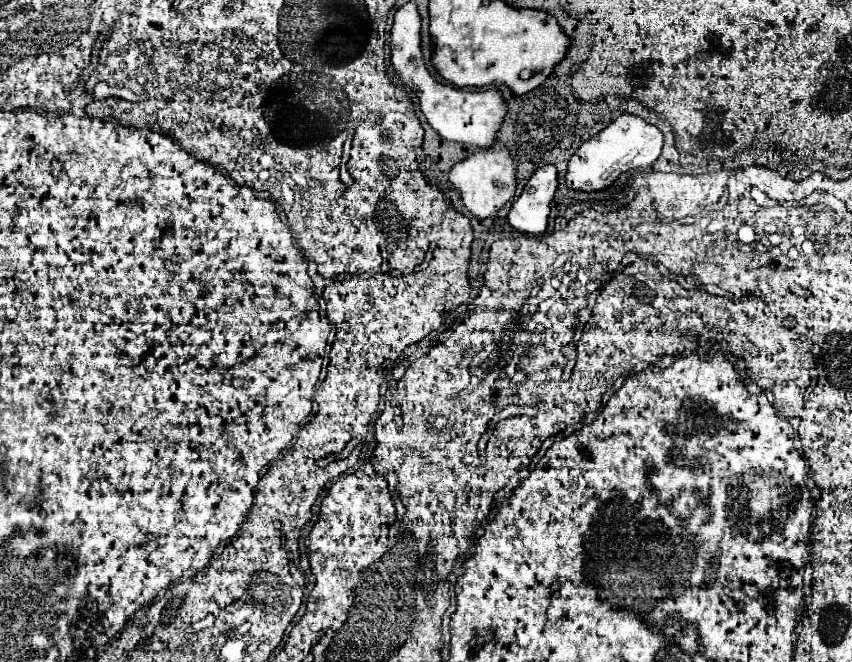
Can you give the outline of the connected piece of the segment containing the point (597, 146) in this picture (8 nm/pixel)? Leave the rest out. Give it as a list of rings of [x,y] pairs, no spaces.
[[[623,113],[609,127],[599,131],[595,137],[585,141],[569,159],[565,171],[565,183],[571,189],[579,191],[601,191],[607,189],[623,171],[631,169],[649,169],[649,165],[661,155],[663,133],[649,125],[643,117]]]

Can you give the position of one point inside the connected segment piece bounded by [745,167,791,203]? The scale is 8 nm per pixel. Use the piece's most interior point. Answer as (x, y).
(761, 177)

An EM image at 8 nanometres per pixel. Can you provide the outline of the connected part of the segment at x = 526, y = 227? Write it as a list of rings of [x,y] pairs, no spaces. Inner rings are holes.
[[[553,165],[539,167],[529,187],[523,189],[519,199],[513,201],[507,221],[513,229],[527,235],[541,235],[547,229],[549,203],[557,189],[557,169]]]

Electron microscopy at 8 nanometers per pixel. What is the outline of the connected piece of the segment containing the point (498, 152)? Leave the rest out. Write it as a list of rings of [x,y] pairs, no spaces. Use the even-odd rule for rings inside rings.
[[[493,145],[489,149],[479,149],[463,161],[455,163],[449,171],[449,183],[461,193],[461,201],[467,211],[477,219],[487,219],[497,213],[515,195],[515,165],[507,149]]]

